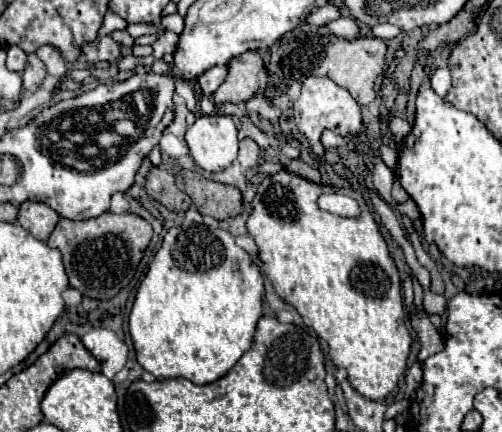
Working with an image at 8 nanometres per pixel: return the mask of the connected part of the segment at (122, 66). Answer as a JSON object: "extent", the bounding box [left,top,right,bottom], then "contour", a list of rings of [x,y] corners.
{"extent":[117,55,155,71],"contour":[[[134,55],[122,57],[118,63],[117,67],[119,71],[135,70],[136,67],[151,66],[155,57],[153,55],[147,57],[137,57]]]}

